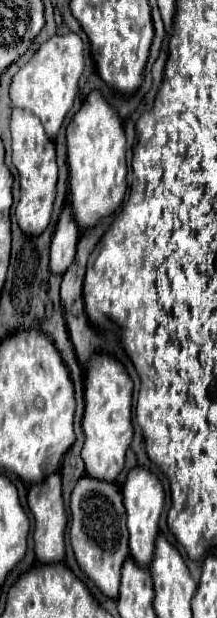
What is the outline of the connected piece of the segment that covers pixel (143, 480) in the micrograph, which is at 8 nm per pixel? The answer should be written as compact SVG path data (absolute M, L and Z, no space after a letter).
M135 466L129 470L123 484L123 504L127 510L127 530L129 530L129 552L131 558L149 568L153 560L153 544L159 532L159 516L163 510L163 486L155 474L151 474L143 466Z

